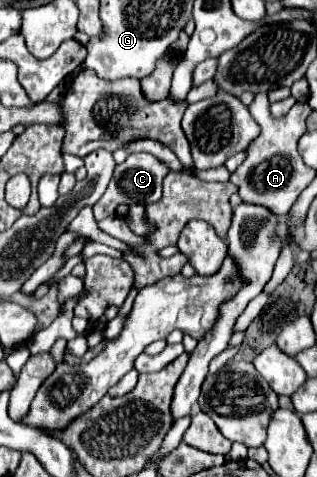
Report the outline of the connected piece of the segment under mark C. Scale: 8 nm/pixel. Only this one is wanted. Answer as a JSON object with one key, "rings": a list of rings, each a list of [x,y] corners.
{"rings":[[[131,153],[125,163],[117,165],[117,169],[113,173],[113,179],[111,179],[111,183],[107,187],[107,191],[93,205],[95,219],[105,219],[105,217],[113,215],[115,209],[117,209],[117,205],[121,205],[121,203],[131,203],[131,205],[135,205],[135,203],[145,203],[145,205],[155,203],[157,199],[161,199],[163,179],[165,179],[165,175],[169,171],[171,169],[165,163],[161,163],[157,157],[153,157],[149,153]]]}

